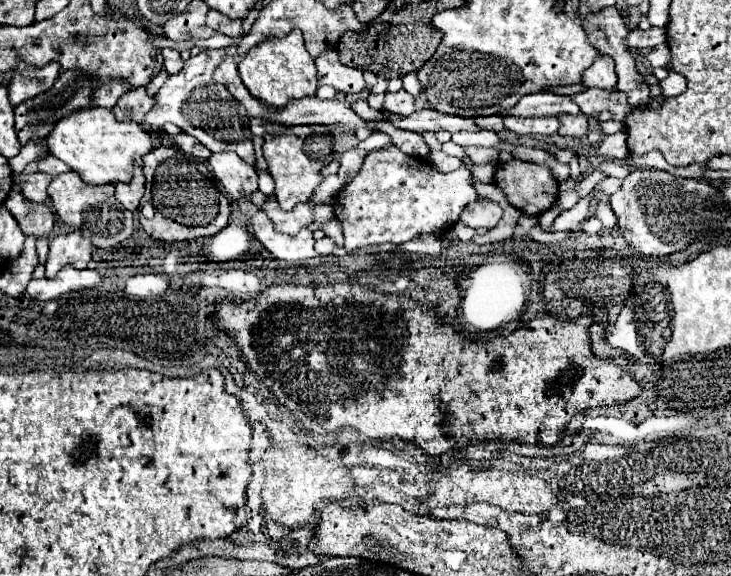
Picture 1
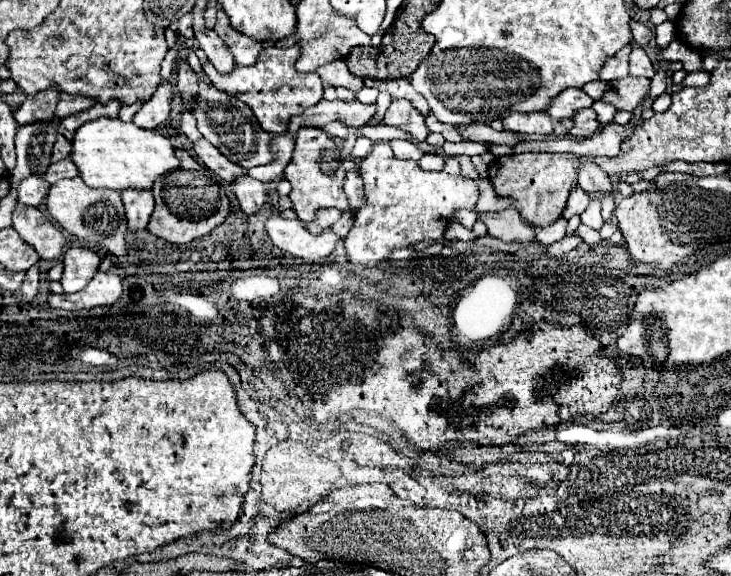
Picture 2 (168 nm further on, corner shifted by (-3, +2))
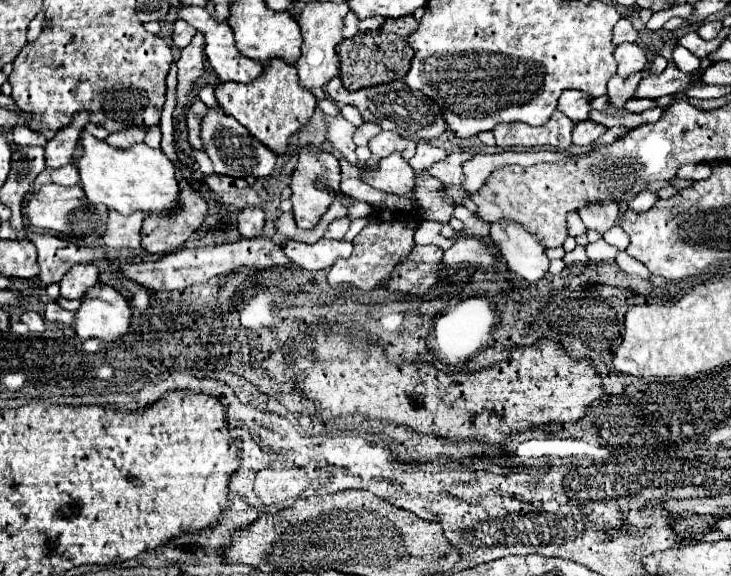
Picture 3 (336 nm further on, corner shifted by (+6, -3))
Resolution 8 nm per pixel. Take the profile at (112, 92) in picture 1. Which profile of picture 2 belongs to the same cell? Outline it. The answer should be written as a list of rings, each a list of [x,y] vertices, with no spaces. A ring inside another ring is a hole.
[[[63,94],[63,98],[59,98],[59,104],[57,104],[57,108],[55,108],[55,116],[57,116],[57,118],[65,118],[65,116],[69,116],[69,114],[89,110],[95,102],[97,102],[95,98]]]

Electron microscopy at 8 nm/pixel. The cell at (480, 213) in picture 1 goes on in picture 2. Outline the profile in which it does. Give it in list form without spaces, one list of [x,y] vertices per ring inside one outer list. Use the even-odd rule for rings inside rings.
[[[507,208],[501,212],[477,212],[477,220],[483,220],[489,234],[501,238],[503,242],[523,242],[535,238],[533,230],[529,230],[519,216],[517,208]]]

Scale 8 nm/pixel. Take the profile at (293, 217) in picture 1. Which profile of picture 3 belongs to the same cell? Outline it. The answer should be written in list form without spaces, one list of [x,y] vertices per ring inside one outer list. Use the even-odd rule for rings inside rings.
[[[346,217],[344,219],[336,219],[334,223],[330,223],[330,227],[326,231],[326,237],[330,237],[330,239],[344,239],[348,227],[350,227],[350,219],[346,219]]]

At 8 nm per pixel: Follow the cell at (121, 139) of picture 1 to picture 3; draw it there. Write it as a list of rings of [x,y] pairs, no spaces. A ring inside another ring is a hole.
[[[86,131],[82,133],[82,147],[84,155],[78,161],[78,171],[82,189],[86,191],[90,203],[102,203],[122,215],[142,211],[158,217],[174,213],[180,205],[180,185],[174,163],[160,149],[138,143],[128,151],[116,151],[116,147],[108,147],[108,143],[94,139]]]

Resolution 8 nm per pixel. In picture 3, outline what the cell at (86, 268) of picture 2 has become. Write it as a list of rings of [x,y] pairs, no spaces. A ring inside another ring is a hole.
[[[80,265],[72,267],[72,273],[64,275],[60,281],[60,297],[62,299],[80,299],[86,295],[90,287],[98,283],[98,267],[96,265]]]

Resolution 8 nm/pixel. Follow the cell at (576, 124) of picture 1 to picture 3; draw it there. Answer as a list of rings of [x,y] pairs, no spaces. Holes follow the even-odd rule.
[[[592,119],[588,121],[580,121],[576,123],[576,127],[572,129],[572,143],[574,145],[580,145],[580,147],[590,147],[600,135],[606,133],[606,127],[604,125],[598,125],[594,123]]]

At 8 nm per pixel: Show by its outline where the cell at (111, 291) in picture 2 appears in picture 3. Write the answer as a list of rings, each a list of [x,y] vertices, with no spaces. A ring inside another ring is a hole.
[[[96,285],[84,295],[82,307],[76,311],[76,333],[80,339],[96,337],[106,343],[118,341],[132,325],[128,301],[108,285]]]

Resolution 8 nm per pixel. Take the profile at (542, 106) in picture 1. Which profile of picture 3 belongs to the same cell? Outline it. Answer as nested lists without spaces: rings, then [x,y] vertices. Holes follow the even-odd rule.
[[[564,91],[564,95],[560,97],[560,103],[558,103],[558,109],[564,111],[570,119],[574,119],[574,123],[578,121],[584,121],[584,119],[590,119],[590,101],[594,97],[590,95],[584,95],[582,91]]]

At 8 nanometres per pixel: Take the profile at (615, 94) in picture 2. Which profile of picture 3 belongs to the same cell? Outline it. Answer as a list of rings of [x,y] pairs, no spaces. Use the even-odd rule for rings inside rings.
[[[674,63],[666,67],[664,73],[660,75],[648,75],[640,81],[636,97],[648,97],[648,99],[658,99],[664,95],[674,95],[684,91],[686,87],[702,87],[702,79],[696,73],[684,73],[680,71]]]

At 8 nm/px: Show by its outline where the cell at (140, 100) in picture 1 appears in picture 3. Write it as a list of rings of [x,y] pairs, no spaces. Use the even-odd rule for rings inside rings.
[[[76,113],[74,121],[60,129],[52,141],[48,141],[46,145],[46,167],[62,167],[72,163],[72,153],[76,143],[72,143],[72,139],[78,139],[80,129],[84,129],[84,125],[88,123],[88,113]]]

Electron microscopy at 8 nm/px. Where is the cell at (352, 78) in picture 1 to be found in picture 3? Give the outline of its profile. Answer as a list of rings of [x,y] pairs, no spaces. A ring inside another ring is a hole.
[[[334,77],[332,81],[326,83],[326,93],[332,101],[340,103],[340,105],[352,105],[360,111],[364,121],[380,121],[382,119],[382,129],[390,129],[394,133],[398,133],[404,139],[436,139],[440,137],[448,125],[442,117],[442,109],[438,107],[438,103],[430,97],[426,97],[420,91],[412,91],[404,79],[400,81],[390,81],[384,85],[374,85],[374,87],[366,87],[366,89],[358,89],[358,91],[348,91],[342,81],[338,77]]]

